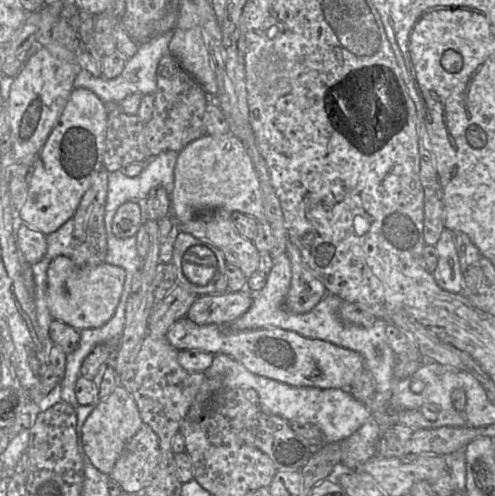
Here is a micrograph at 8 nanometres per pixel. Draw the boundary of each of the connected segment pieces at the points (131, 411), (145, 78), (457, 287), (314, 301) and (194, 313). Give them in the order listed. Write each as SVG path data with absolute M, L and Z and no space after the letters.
M118 386L94 408L85 421L81 433L82 449L95 468L110 475L123 447L142 425L143 421L134 398L123 386Z
M173 31L158 34L140 44L136 54L128 59L122 73L114 79L95 77L88 71L80 69L74 81L74 88L85 88L92 91L104 104L120 103L133 93L154 95L157 90L157 67L161 58L169 54L168 46L172 34Z
M445 229L434 246L438 256L436 269L431 273L442 289L461 294L463 290L463 272L461 271L453 232Z
M290 241L286 253L291 263L292 278L284 307L291 313L304 314L312 310L327 294L324 284L311 272L296 246Z
M247 288L238 292L199 296L186 317L199 325L226 326L242 316L251 307L253 293Z

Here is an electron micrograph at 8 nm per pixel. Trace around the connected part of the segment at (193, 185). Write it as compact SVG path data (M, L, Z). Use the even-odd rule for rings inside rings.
M231 133L223 136L203 135L178 152L171 209L176 221L180 223L192 220L202 211L213 209L238 211L257 221L268 221L256 169L244 145L236 136Z

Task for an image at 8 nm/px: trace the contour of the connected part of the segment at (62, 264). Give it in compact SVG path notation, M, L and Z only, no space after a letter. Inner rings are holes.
M67 256L54 258L47 269L47 304L53 319L78 331L103 326L115 313L125 276L119 266L101 263L78 267Z

